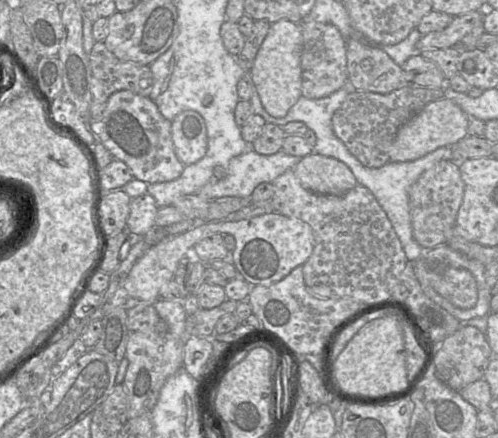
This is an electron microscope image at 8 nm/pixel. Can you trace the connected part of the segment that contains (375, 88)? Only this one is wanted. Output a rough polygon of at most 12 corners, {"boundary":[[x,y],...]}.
{"boundary":[[347,40],[347,70],[359,92],[389,94],[410,76],[384,51]]}

